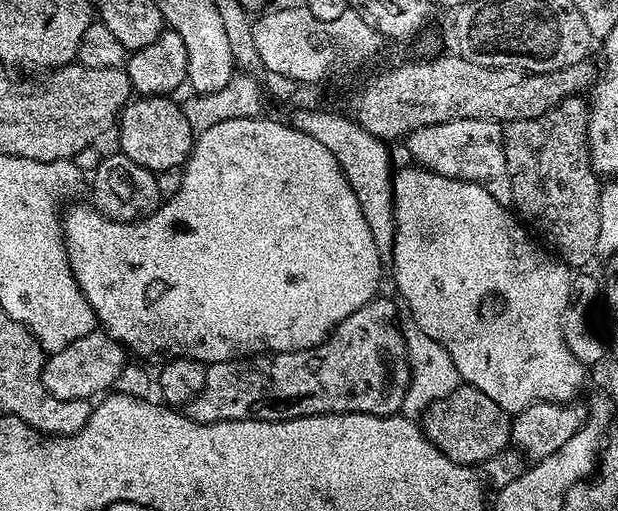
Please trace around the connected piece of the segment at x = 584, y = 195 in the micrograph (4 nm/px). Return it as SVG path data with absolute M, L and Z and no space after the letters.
M578 96L565 98L532 120L505 123L502 131L513 209L535 235L546 237L545 245L570 268L589 267L586 265L596 258L600 240L602 186L590 163L590 112L582 101Z

